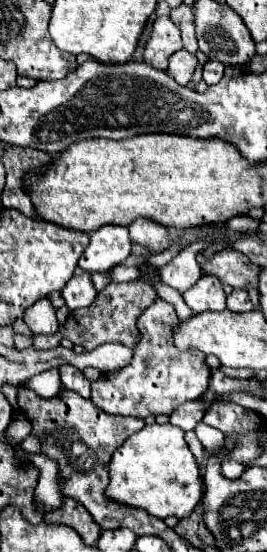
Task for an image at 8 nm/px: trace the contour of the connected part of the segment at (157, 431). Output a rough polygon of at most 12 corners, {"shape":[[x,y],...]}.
{"shape":[[173,424],[111,456],[105,496],[152,516],[199,504],[197,462]]}

